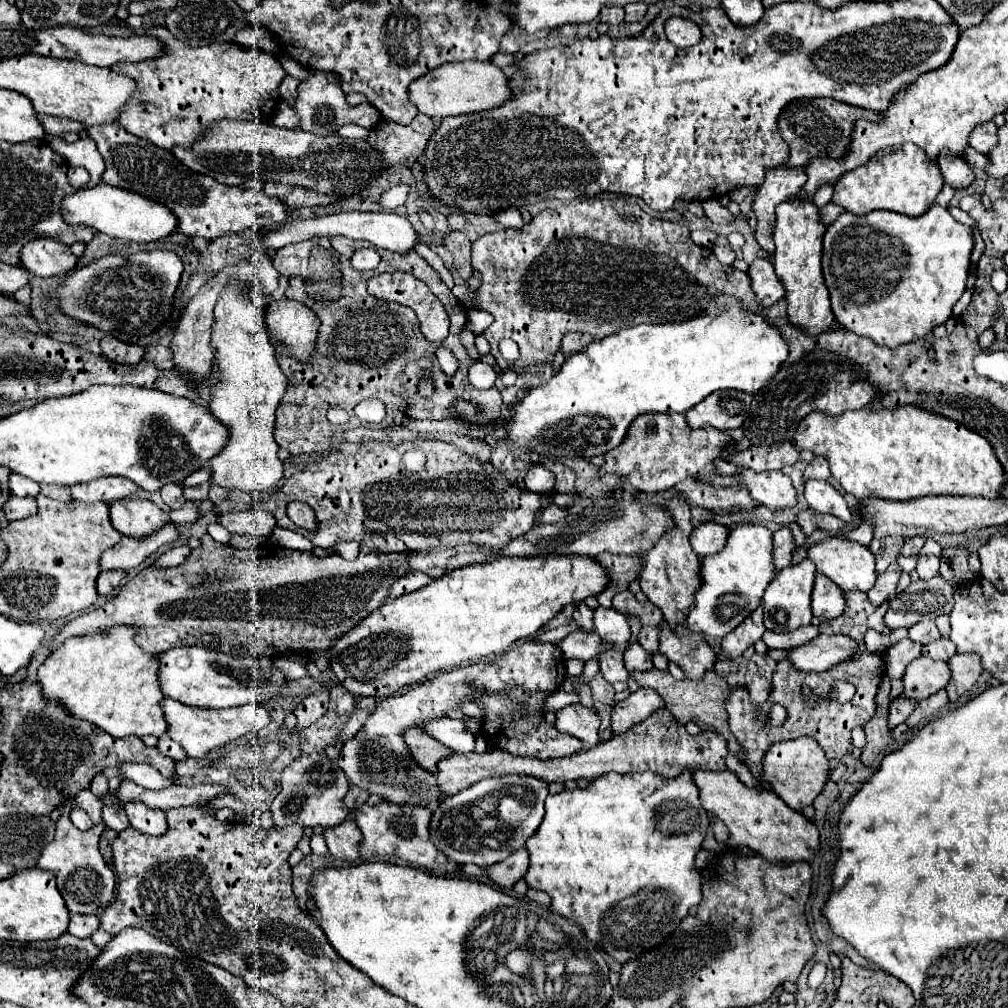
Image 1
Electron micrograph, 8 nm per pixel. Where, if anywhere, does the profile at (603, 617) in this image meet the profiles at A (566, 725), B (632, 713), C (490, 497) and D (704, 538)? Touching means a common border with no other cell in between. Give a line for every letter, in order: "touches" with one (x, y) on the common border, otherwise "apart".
A: apart
B: apart
C: apart
D: apart

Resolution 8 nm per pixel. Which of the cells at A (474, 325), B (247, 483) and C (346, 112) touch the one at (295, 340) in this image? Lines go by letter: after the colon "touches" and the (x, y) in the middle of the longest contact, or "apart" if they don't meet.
A: apart
B: touches (265, 320)
C: apart

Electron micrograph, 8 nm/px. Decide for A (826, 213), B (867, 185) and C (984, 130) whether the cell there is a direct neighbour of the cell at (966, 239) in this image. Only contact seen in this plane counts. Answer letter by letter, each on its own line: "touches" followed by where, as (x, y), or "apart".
A: touches (835, 219)
B: touches (889, 210)
C: apart

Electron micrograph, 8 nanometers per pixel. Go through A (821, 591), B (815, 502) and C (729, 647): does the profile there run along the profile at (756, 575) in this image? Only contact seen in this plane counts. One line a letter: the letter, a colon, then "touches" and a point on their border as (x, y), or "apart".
A: apart
B: apart
C: touches (742, 621)

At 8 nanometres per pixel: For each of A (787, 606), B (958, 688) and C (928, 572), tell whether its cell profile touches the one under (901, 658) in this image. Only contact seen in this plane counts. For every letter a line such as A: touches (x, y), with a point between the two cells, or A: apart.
A: apart
B: apart
C: apart

